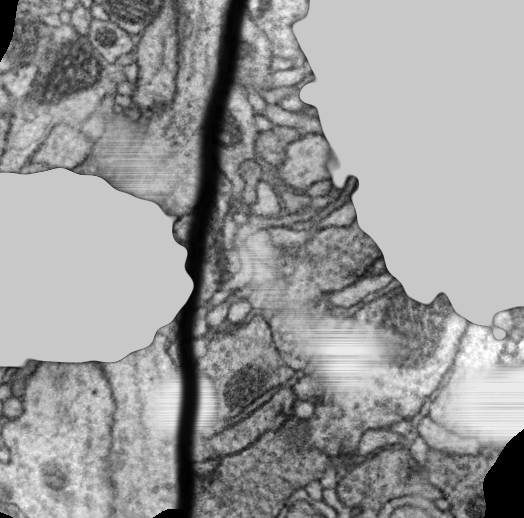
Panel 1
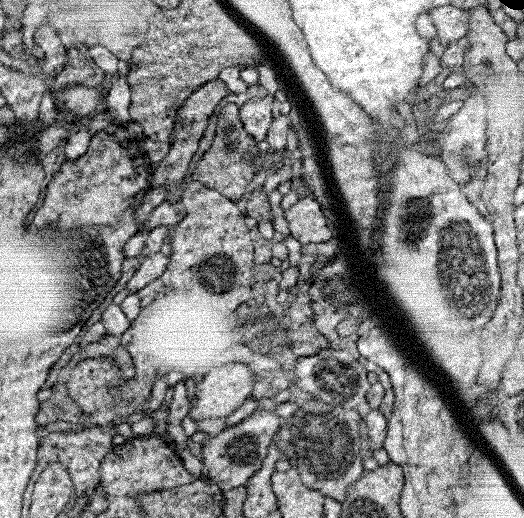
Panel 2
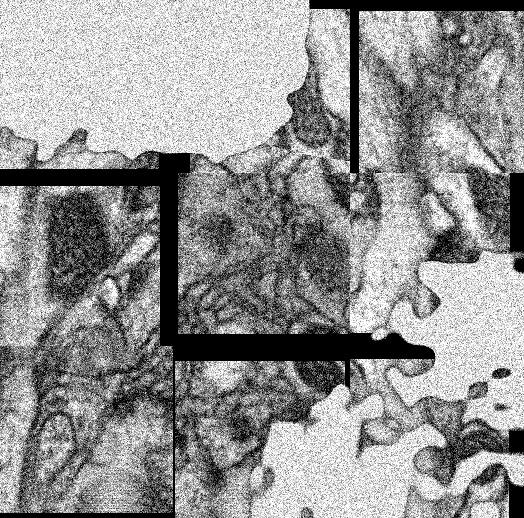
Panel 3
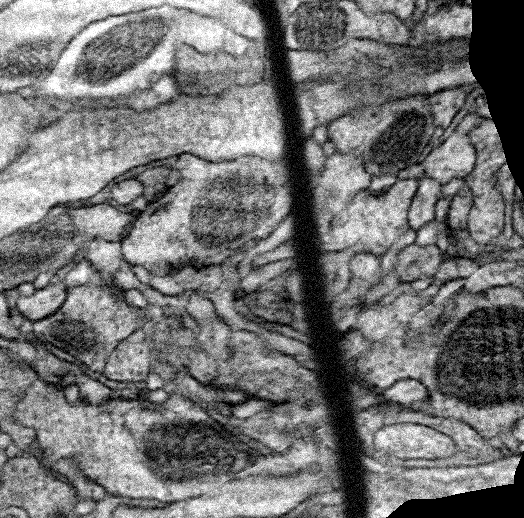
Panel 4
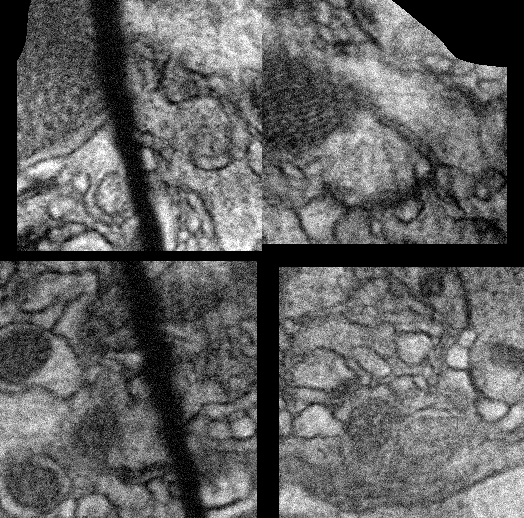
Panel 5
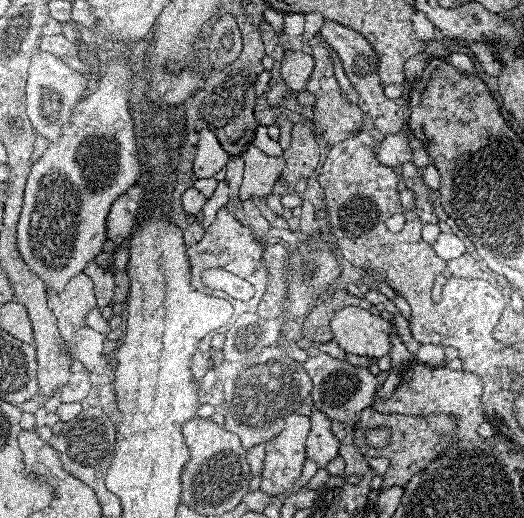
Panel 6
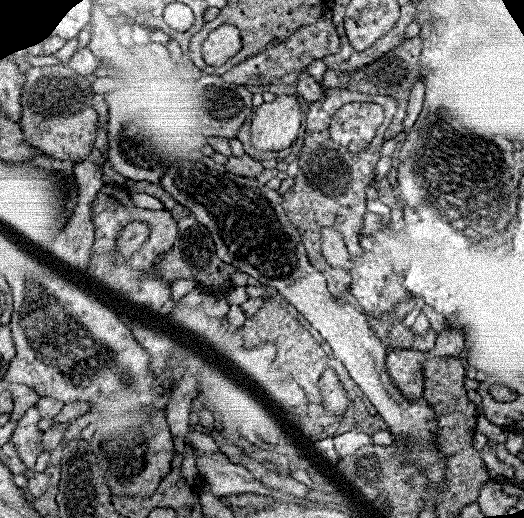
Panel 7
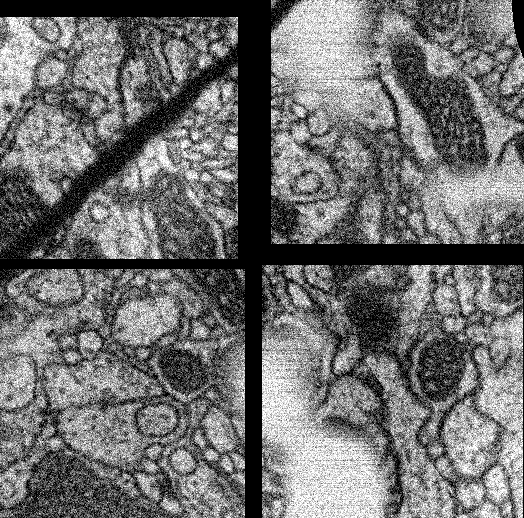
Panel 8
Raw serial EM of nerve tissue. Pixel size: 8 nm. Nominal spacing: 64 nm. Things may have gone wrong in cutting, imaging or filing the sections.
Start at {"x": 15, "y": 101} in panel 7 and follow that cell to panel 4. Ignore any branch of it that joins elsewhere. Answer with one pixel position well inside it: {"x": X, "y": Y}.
{"x": 446, "y": 102}

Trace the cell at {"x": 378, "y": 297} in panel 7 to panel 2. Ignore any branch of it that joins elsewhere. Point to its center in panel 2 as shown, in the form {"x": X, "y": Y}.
{"x": 164, "y": 215}

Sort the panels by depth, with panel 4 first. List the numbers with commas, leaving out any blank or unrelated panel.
4, 1, 3, 2, 6, 5, 8, 7

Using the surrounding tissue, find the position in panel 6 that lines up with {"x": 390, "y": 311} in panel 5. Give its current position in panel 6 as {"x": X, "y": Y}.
{"x": 331, "y": 100}

